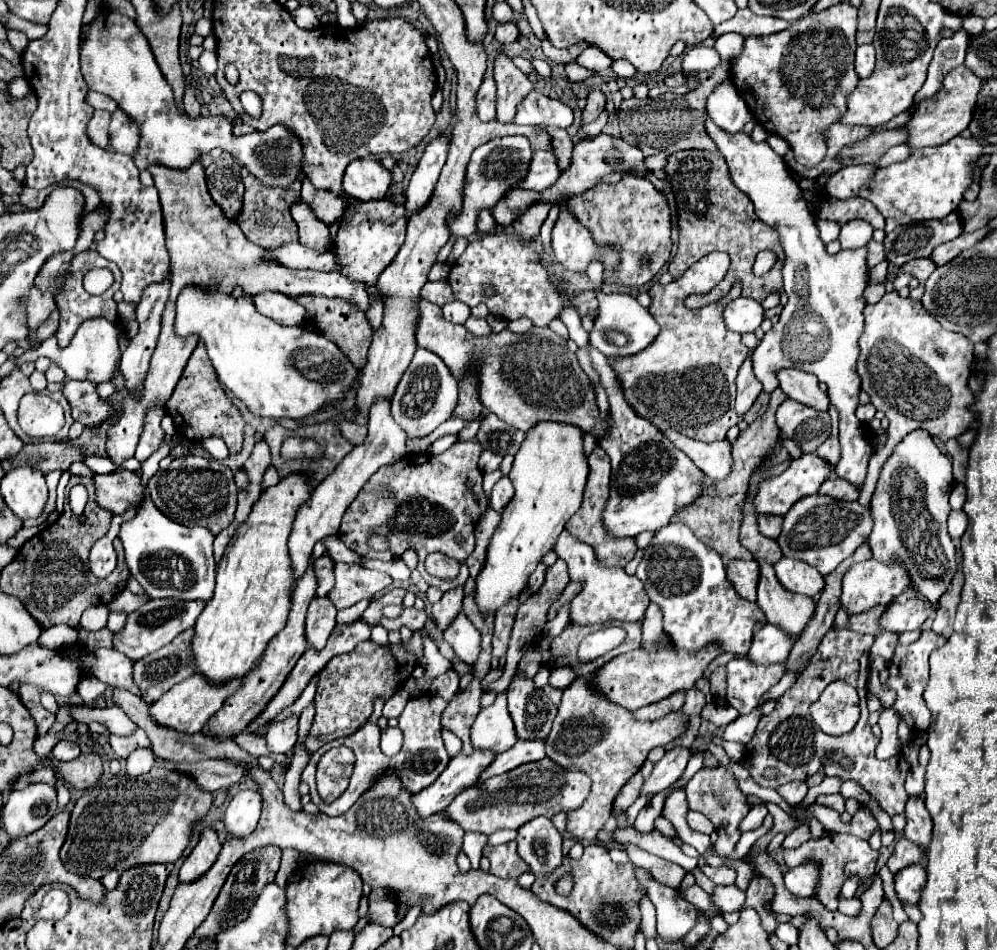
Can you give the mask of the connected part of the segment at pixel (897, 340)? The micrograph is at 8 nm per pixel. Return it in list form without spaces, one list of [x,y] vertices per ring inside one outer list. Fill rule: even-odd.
[[[889,292],[877,304],[865,306],[863,314],[865,330],[859,338],[861,356],[857,372],[861,376],[861,388],[871,396],[871,404],[889,418],[889,440],[885,446],[875,450],[859,496],[861,506],[869,508],[879,470],[891,456],[897,442],[917,428],[927,430],[941,442],[957,438],[971,422],[975,422],[975,414],[969,410],[975,396],[967,386],[971,376],[969,364],[973,360],[973,344],[963,334],[945,330],[935,316],[921,306],[921,302]]]

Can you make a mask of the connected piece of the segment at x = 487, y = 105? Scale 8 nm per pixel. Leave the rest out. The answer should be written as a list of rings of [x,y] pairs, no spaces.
[[[485,78],[477,94],[477,114],[483,122],[493,122],[497,116],[497,84],[495,78]]]

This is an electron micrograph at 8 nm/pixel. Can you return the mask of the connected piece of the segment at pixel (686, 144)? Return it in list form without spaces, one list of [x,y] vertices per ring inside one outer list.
[[[721,60],[717,68],[707,70],[707,72],[687,72],[689,76],[699,78],[699,88],[675,96],[675,94],[663,94],[659,98],[645,98],[645,100],[623,100],[619,106],[617,114],[617,124],[619,124],[619,136],[631,146],[639,146],[639,150],[645,156],[655,156],[659,152],[675,154],[679,150],[711,150],[715,152],[715,142],[707,136],[703,128],[703,114],[705,114],[705,102],[707,96],[715,90],[717,84],[729,78],[729,62]]]

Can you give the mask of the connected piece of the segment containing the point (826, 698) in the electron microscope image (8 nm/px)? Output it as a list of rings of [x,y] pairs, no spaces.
[[[843,680],[831,682],[821,698],[811,704],[815,724],[831,736],[847,734],[859,720],[859,696],[853,686]]]

